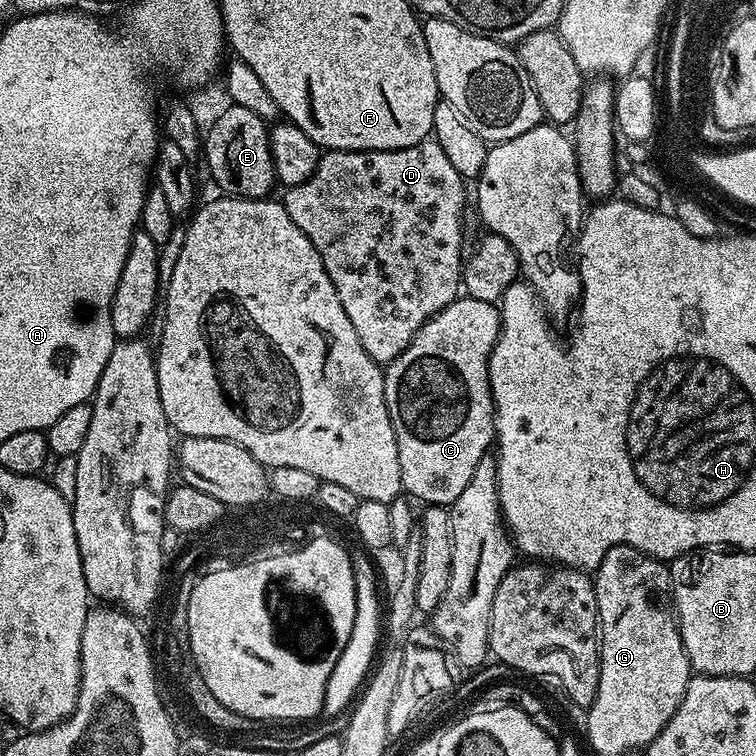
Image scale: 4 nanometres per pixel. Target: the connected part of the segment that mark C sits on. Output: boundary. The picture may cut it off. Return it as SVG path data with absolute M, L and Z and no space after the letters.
M466 294L461 295L450 306L446 306L438 314L434 314L414 334L410 346L398 354L398 358L391 360L384 368L384 397L386 398L386 410L390 414L390 422L394 426L394 438L398 442L398 466L400 467L400 487L413 501L421 500L424 506L451 506L466 490L474 470L478 470L478 462L482 462L489 455L494 444L496 433L496 411L492 401L490 390L490 378L488 377L488 359L494 350L494 342L500 333L500 310L496 304L490 302L478 302L478 298L470 298Z

